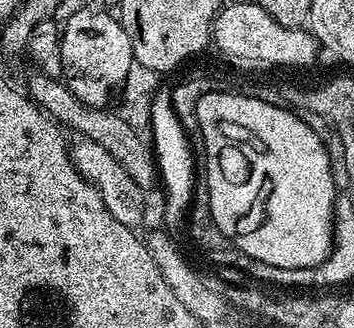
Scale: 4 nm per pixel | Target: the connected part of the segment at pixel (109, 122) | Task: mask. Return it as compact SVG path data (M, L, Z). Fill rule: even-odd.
M37 73L37 76L30 81L27 94L45 114L50 115L62 128L70 127L71 130L78 131L78 136L103 145L103 148L111 153L115 161L135 179L136 185L141 186L146 193L152 192L153 186L155 188L158 186L159 174L153 147L146 142L141 133L131 129L120 114L116 115L113 109L98 109L81 103L64 82L44 73Z

